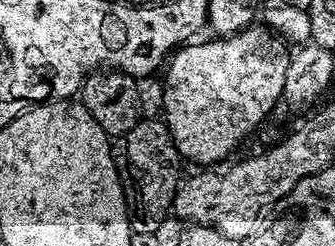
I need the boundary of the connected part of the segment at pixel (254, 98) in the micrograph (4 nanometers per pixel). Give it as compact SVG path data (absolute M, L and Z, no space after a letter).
M252 23L251 27L243 28L234 36L226 38L210 38L204 44L195 44L199 42L187 42L182 45L170 57L169 63L166 65L167 77L163 80L163 112L167 129L171 131L173 142L177 146L180 157L184 161L192 160L195 164L203 164L199 166L215 166L218 160L223 160L271 111L275 108L275 103L278 105L283 98L283 87L285 86L285 70L289 70L289 62L291 61L291 52L288 45L280 35L276 35L271 28L264 26L262 23Z

